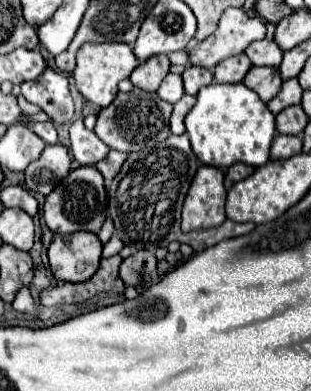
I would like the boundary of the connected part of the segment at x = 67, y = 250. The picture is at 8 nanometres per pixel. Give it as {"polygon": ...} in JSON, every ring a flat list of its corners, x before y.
{"polygon":[[73,232,67,236,55,234,55,238,51,240,49,250,47,250,51,272,57,280,63,280,63,282,85,282,99,268,101,250,103,250,101,240,91,232]]}

